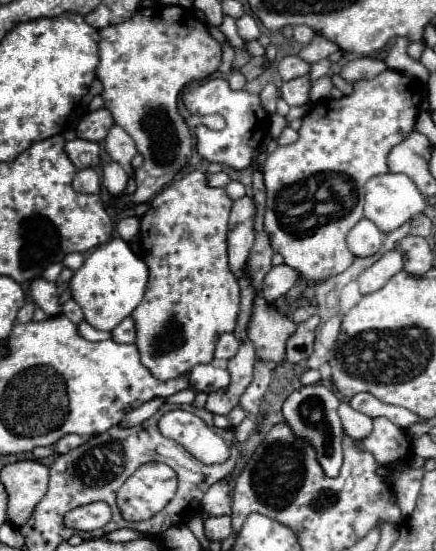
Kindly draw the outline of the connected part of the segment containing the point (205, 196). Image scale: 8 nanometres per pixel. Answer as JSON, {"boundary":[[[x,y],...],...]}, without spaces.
{"boundary":[[[194,170],[158,192],[148,204],[148,212],[142,216],[140,254],[150,268],[150,280],[142,302],[132,312],[132,318],[138,326],[136,346],[140,350],[142,364],[158,380],[178,378],[190,372],[196,364],[212,362],[216,340],[224,332],[234,332],[240,306],[240,288],[238,278],[228,268],[226,232],[230,208],[232,200],[228,198],[226,190],[206,186],[206,174]]]}

